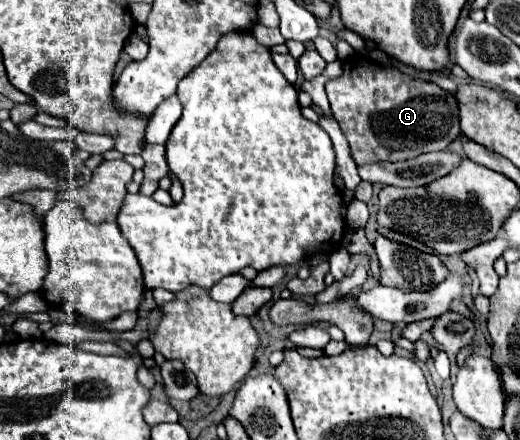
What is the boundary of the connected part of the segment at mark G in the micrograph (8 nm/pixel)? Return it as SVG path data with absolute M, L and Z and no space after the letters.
M360 56L344 60L342 70L344 70L342 76L326 82L326 94L330 100L332 114L338 120L338 124L352 148L352 158L356 160L356 164L380 162L380 160L388 160L388 162L410 160L424 152L444 150L452 140L458 138L460 126L458 126L456 100L450 92L444 92L440 86L436 86L432 82L424 82L410 74L404 74L396 68L378 66Z

